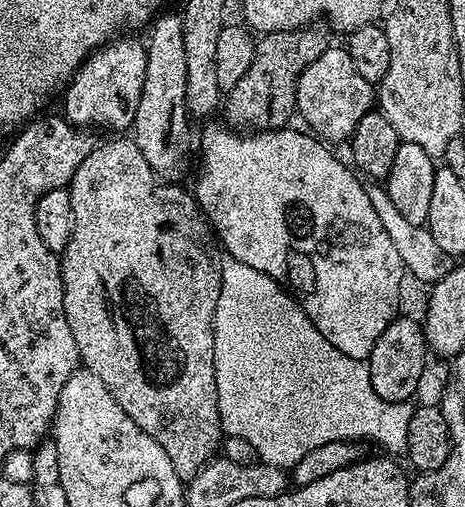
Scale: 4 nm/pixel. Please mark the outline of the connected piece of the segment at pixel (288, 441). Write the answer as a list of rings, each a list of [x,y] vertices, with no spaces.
[[[231,257],[222,262],[222,289],[212,322],[214,329],[214,369],[218,389],[220,425],[225,436],[233,435],[250,441],[261,463],[291,469],[318,445],[328,441],[367,441],[385,447],[392,457],[403,456],[408,450],[410,417],[414,410],[411,402],[387,403],[374,393],[370,385],[367,362],[346,357],[306,317],[299,303],[278,281],[242,265]]]

